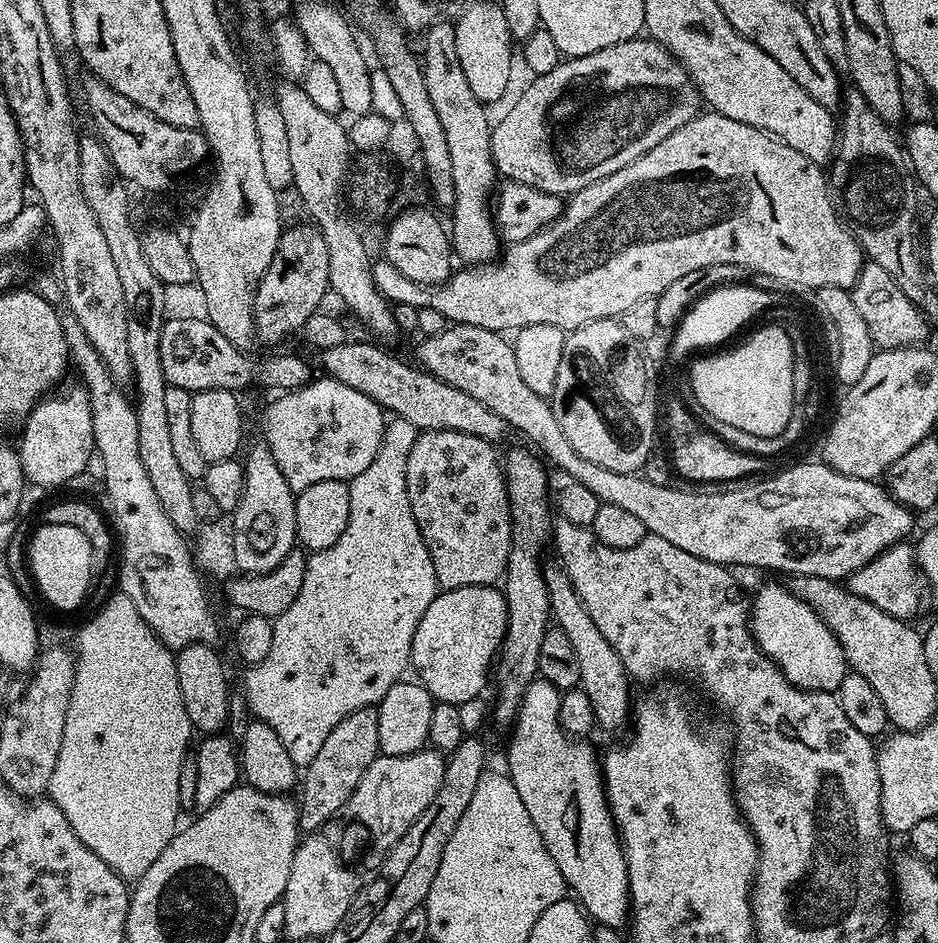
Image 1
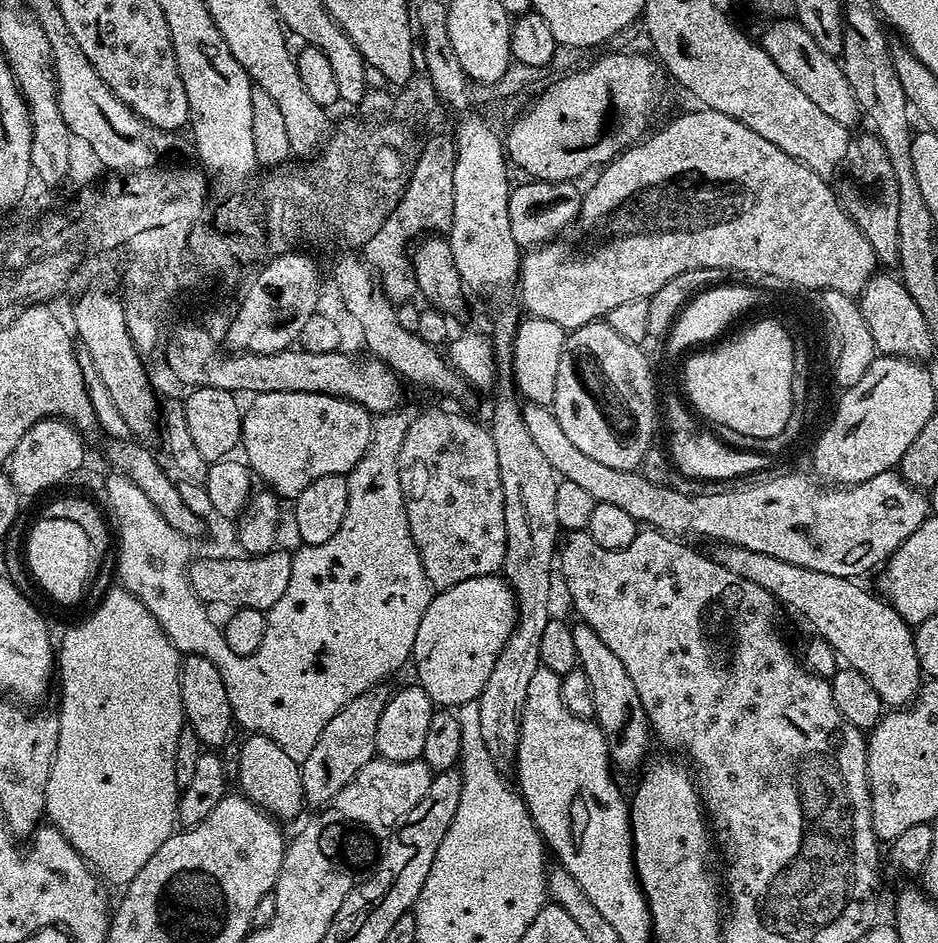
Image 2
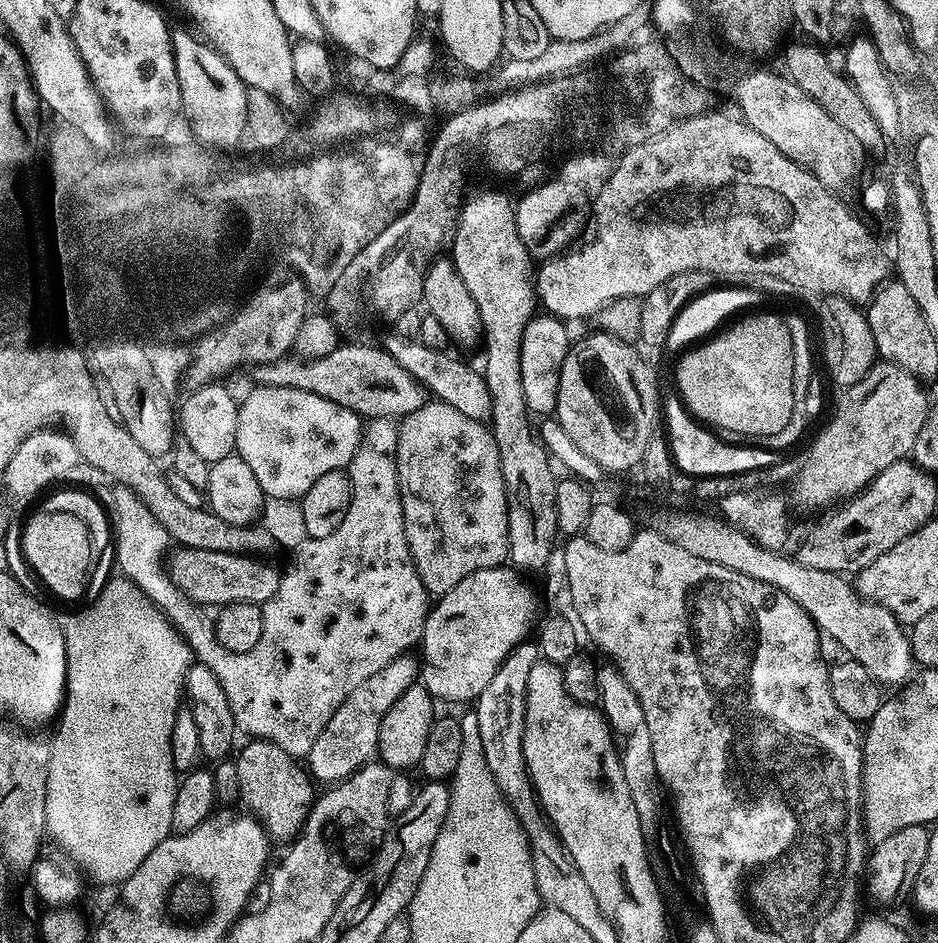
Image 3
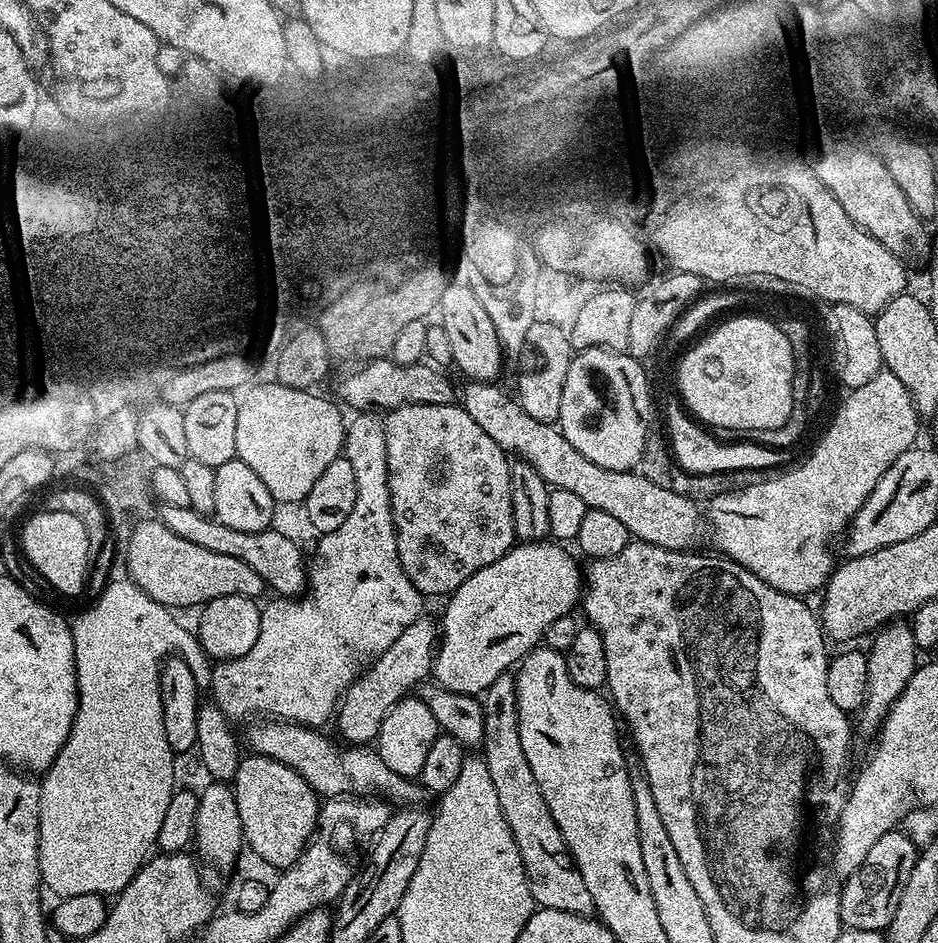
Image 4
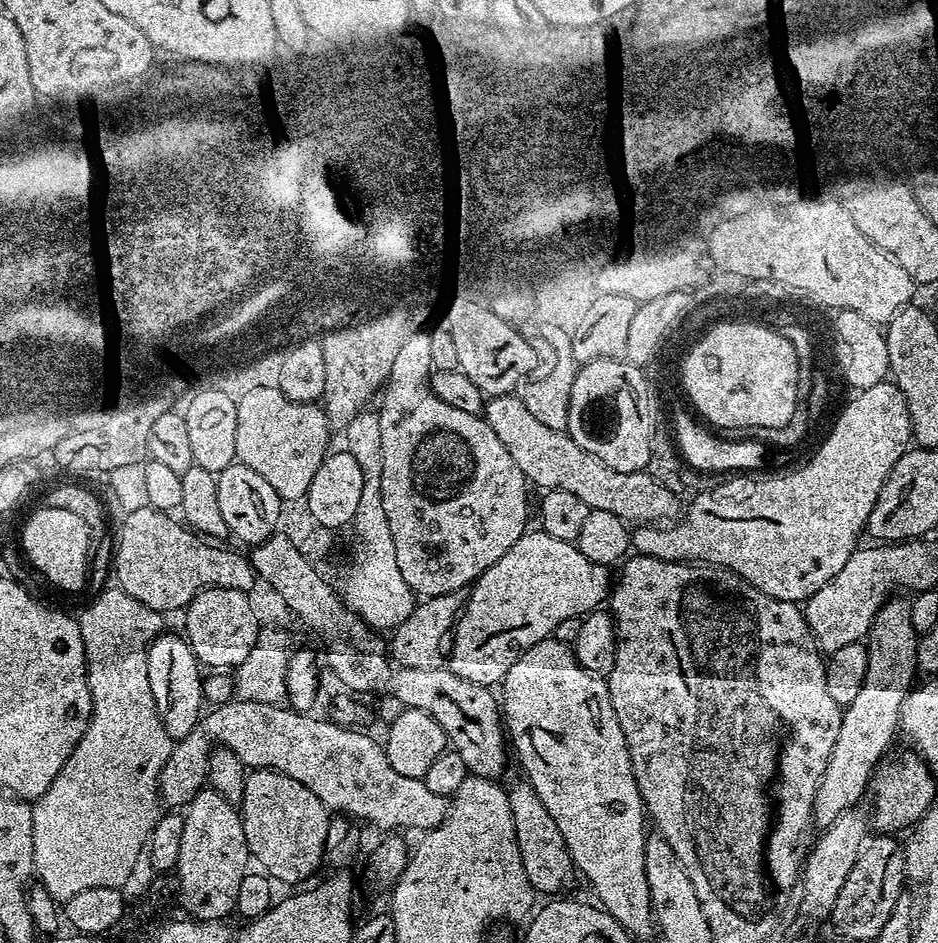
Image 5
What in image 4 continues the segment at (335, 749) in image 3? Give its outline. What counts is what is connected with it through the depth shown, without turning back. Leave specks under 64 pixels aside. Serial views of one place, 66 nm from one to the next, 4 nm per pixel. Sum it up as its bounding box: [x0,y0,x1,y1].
[334,618,437,746]

